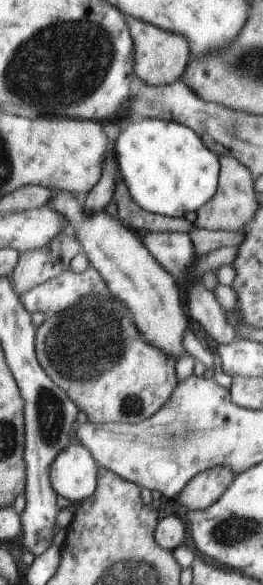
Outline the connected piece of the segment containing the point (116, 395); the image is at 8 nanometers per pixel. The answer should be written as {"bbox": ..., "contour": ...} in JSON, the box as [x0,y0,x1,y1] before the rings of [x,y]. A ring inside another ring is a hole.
{"bbox":[37,294,177,424],"contour":[[[91,294],[85,296],[76,306],[62,311],[61,315],[47,315],[45,323],[38,328],[37,349],[39,361],[56,384],[79,403],[89,416],[89,421],[98,424],[143,423],[164,406],[177,385],[177,360],[166,356],[144,338],[132,309],[119,298],[102,298]]]}

